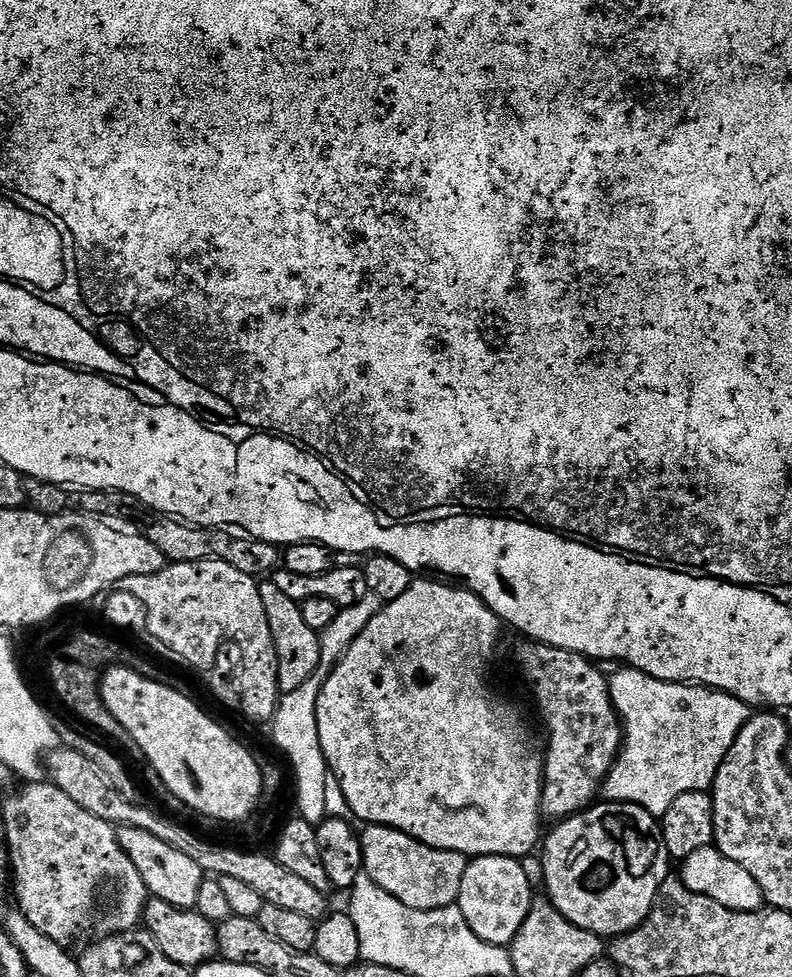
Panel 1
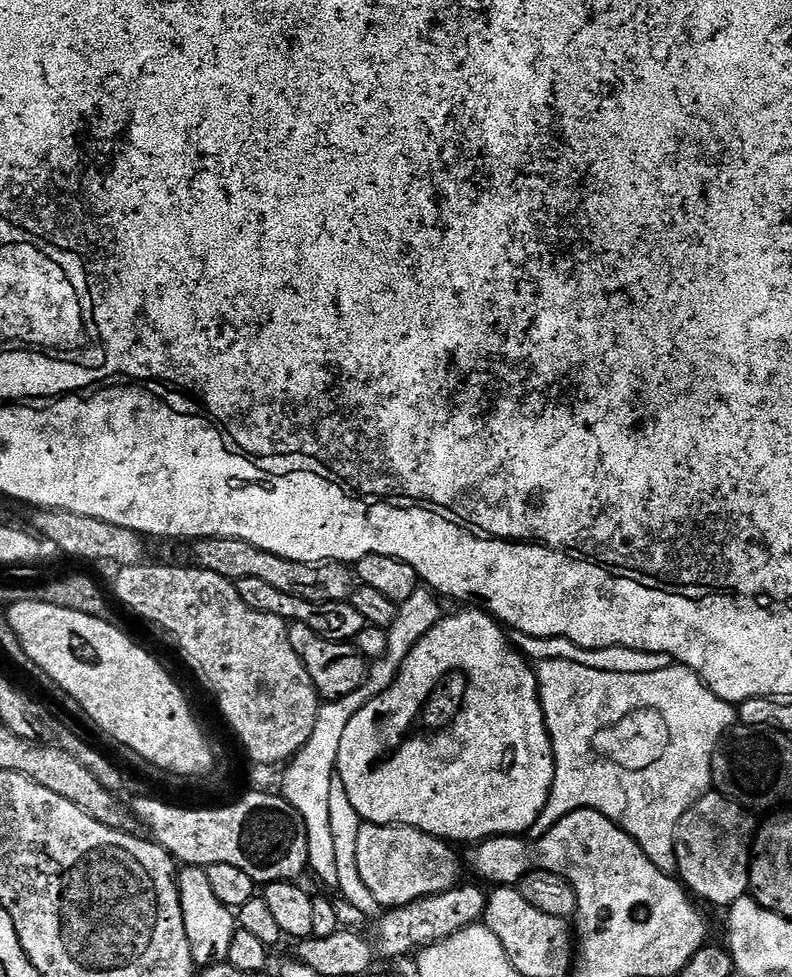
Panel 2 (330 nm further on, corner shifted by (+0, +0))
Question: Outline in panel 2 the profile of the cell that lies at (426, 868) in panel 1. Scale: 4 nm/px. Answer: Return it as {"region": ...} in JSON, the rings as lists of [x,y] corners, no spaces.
{"region":[[[364,822],[356,843],[358,874],[362,882],[366,882],[366,890],[374,894],[377,905],[388,910],[401,908],[457,887],[461,879],[460,860],[452,853],[452,848],[453,845],[441,837],[417,828]]]}

